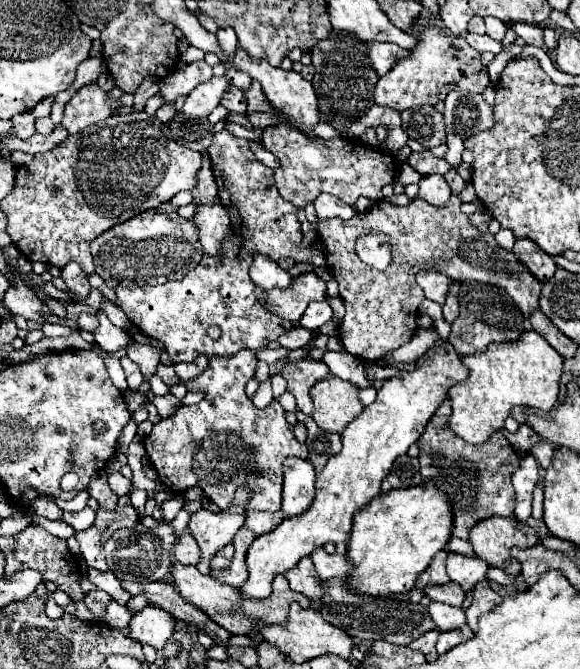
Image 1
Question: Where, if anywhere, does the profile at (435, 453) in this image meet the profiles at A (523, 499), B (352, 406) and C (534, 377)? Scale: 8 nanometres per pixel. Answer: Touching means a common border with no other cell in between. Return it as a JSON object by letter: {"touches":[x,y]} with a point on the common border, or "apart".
{"A":{"touches":[513,487]},"B":"apart","C":{"touches":[460,436]}}

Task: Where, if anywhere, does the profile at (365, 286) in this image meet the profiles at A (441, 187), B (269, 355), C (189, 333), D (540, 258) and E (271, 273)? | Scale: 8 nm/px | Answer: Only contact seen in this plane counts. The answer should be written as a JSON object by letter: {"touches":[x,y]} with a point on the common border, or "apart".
{"A":{"touches":[434,204]},"B":"apart","C":{"touches":[324,256]},"D":{"touches":[525,267]},"E":"apart"}

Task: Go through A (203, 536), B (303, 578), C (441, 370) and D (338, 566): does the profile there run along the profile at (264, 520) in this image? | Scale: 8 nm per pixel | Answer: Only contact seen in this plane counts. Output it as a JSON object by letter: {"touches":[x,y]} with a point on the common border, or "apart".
{"A":{"touches":[245,517]},"B":"apart","C":{"touches":[273,529]},"D":"apart"}

